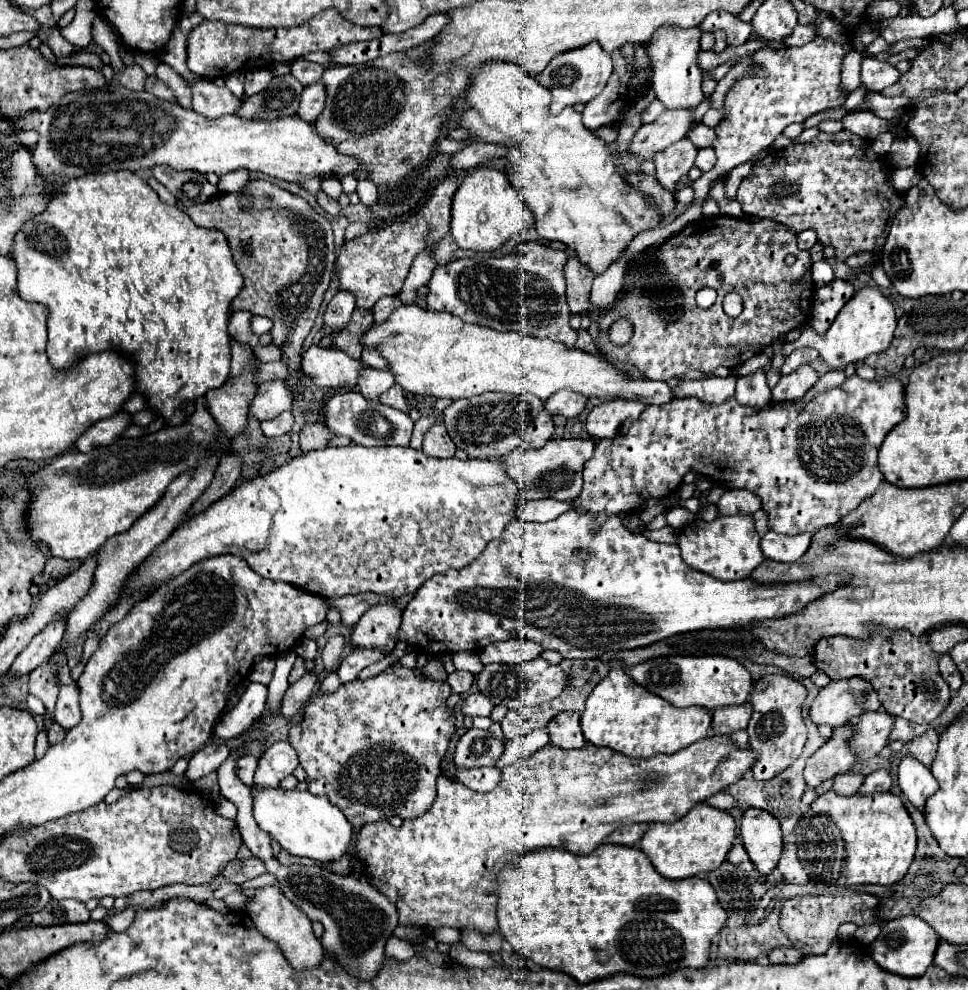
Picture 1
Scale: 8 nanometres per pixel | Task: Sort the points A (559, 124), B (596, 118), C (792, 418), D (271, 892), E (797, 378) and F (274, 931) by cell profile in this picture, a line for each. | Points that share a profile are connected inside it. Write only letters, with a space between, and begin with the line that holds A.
A
B
C
D F
E

